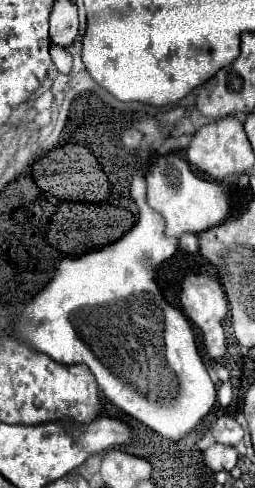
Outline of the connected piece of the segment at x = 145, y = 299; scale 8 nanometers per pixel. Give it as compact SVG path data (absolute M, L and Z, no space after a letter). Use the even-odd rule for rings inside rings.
M141 173L131 181L131 197L139 207L137 225L115 243L81 257L67 257L55 269L53 279L37 293L17 319L17 337L63 365L85 363L97 379L103 395L121 411L135 417L165 439L187 435L215 405L217 391L195 345L195 335L185 315L171 307L155 283L157 267L167 261L177 239L165 235L165 219L147 203L147 183Z

